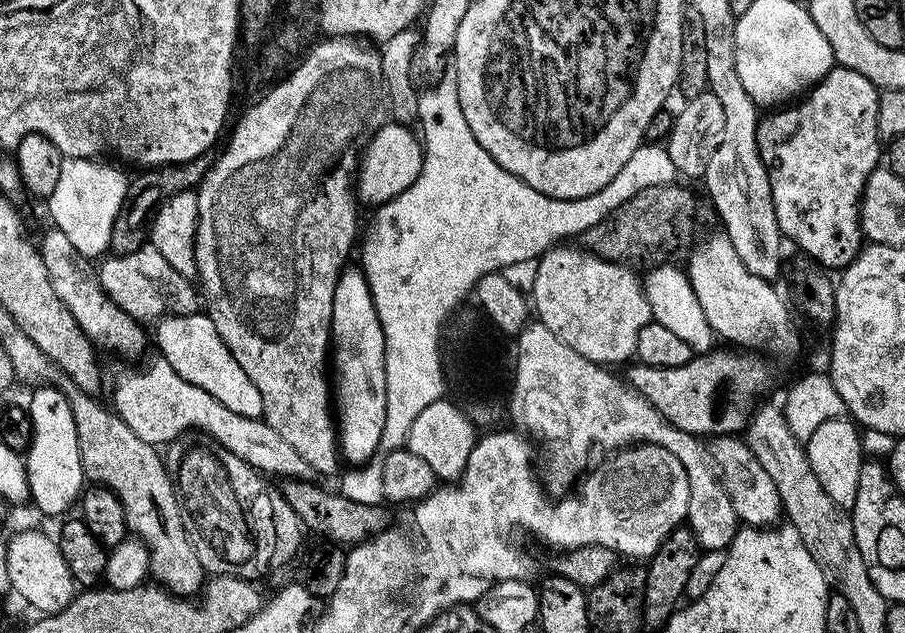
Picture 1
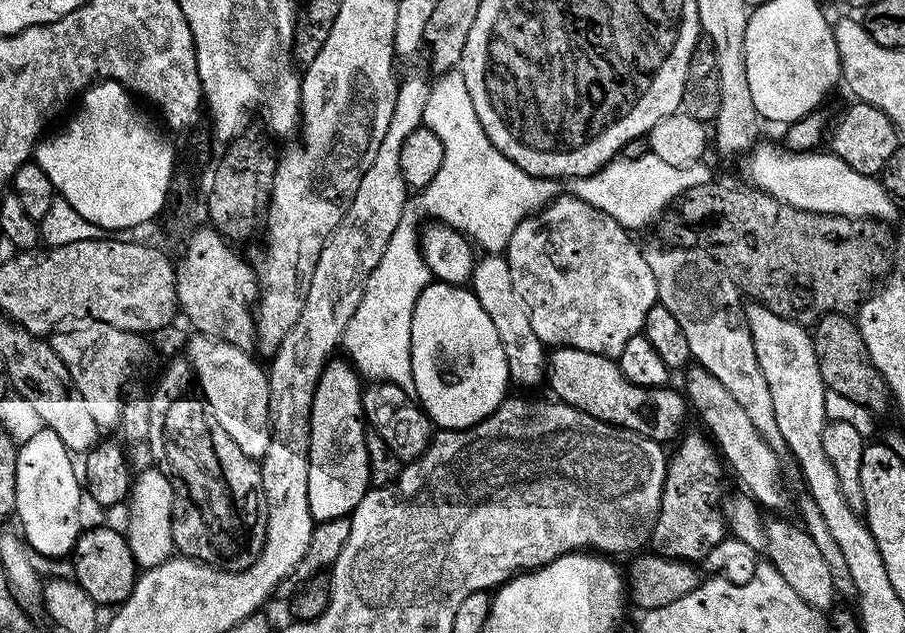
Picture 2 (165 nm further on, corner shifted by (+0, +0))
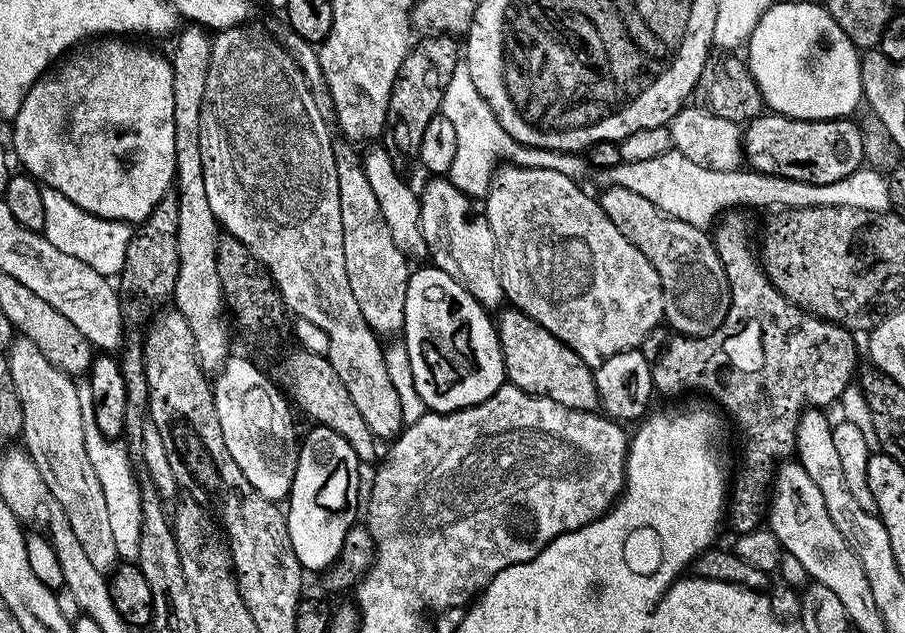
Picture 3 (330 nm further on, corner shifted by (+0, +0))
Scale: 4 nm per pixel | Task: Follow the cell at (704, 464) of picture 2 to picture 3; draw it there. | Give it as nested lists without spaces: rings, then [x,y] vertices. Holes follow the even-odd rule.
[[[729,210],[724,213],[723,216],[719,217],[718,223],[715,225],[714,228],[714,243],[716,246],[716,252],[720,256],[720,261],[723,262],[724,264],[724,269],[726,270],[726,274],[728,275],[728,285],[730,286],[730,294],[732,295],[732,301],[730,302],[730,310],[726,314],[726,318],[722,322],[722,326],[718,326],[718,330],[714,330],[710,334],[706,334],[705,336],[681,336],[679,334],[673,335],[671,338],[673,339],[672,341],[669,342],[668,345],[665,346],[664,348],[664,353],[661,354],[660,357],[655,357],[654,363],[652,365],[652,387],[655,389],[657,393],[660,392],[669,392],[670,395],[676,396],[679,394],[679,392],[701,392],[702,395],[704,396],[709,396],[710,399],[712,400],[717,400],[712,401],[715,402],[719,407],[722,409],[724,407],[724,412],[723,415],[725,417],[732,416],[732,420],[734,423],[736,423],[736,428],[738,431],[740,431],[740,436],[742,439],[744,439],[744,465],[741,466],[740,468],[740,473],[737,474],[736,476],[736,484],[734,480],[734,487],[731,489],[730,492],[730,499],[727,501],[726,504],[726,520],[727,523],[730,525],[732,523],[732,528],[733,528],[733,533],[739,534],[741,532],[749,532],[750,530],[754,530],[755,528],[761,527],[762,524],[762,518],[767,517],[768,515],[768,509],[770,507],[770,489],[774,483],[774,477],[776,474],[776,470],[778,467],[778,462],[784,462],[789,459],[795,453],[796,450],[796,427],[798,426],[798,422],[800,421],[800,416],[802,415],[803,412],[809,407],[809,406],[824,406],[820,404],[832,404],[835,405],[837,403],[838,397],[847,390],[848,385],[853,383],[854,380],[854,373],[857,371],[856,368],[856,340],[857,337],[853,335],[853,333],[849,332],[847,328],[844,328],[840,324],[831,324],[830,321],[828,320],[820,320],[817,318],[814,314],[810,314],[809,312],[803,312],[803,310],[800,309],[797,304],[791,304],[790,301],[787,300],[786,297],[783,296],[783,294],[772,285],[768,281],[768,276],[766,273],[764,273],[764,267],[761,266],[760,264],[760,257],[758,255],[757,249],[754,247],[754,240],[751,240],[750,237],[748,237],[748,220],[746,217],[744,217],[745,213],[740,210]]]

